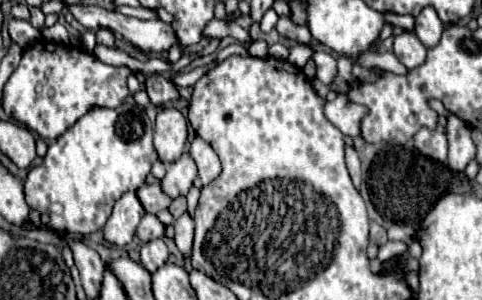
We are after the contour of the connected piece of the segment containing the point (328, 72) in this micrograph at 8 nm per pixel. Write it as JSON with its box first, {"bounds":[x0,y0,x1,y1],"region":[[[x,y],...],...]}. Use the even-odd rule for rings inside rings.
{"bounds":[313,52,337,84],"region":[[[313,52],[313,60],[315,60],[315,66],[317,66],[317,78],[323,82],[323,84],[331,84],[337,76],[337,64],[335,64],[335,58],[327,52]]]}

